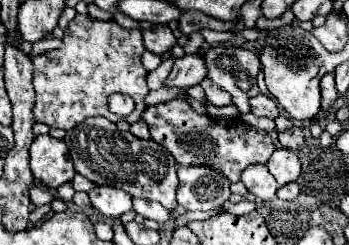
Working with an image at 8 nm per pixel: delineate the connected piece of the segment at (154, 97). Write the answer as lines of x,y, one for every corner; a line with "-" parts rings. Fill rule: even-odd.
163,85
161,89
157,91
151,91
145,99
147,105
159,105
159,103
165,103
165,101
171,101
171,99
187,99
187,93
179,93
179,89
167,89
167,85

